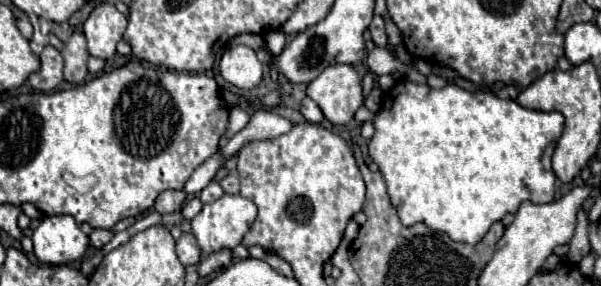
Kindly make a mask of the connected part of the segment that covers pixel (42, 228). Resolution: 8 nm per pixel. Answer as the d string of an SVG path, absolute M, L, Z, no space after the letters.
M46 216L32 234L34 254L44 264L68 264L80 260L88 248L88 236L72 216Z

